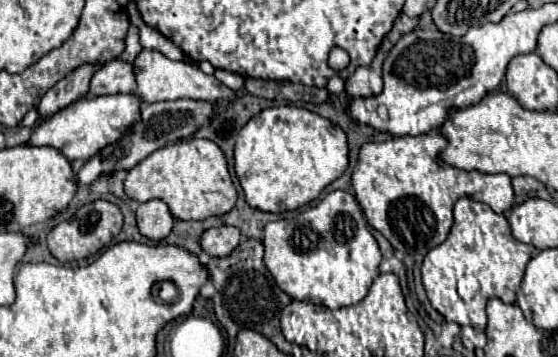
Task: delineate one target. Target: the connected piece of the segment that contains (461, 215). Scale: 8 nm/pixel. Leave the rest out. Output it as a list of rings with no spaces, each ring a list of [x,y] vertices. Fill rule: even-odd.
[[[461,197],[455,203],[453,215],[455,221],[447,239],[441,245],[433,247],[423,259],[423,285],[431,305],[447,321],[485,329],[485,303],[491,297],[499,297],[503,303],[515,303],[525,267],[539,251],[533,245],[525,245],[513,239],[505,215],[497,215],[489,205],[481,201]]]

